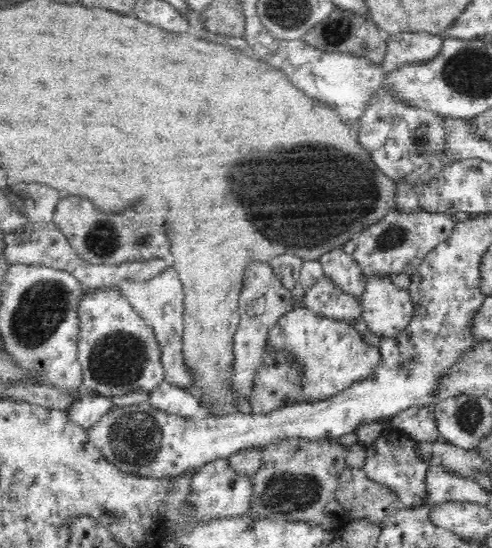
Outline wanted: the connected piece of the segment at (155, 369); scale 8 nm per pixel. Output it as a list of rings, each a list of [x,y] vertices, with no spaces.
[[[114,287],[88,290],[79,307],[81,343],[79,362],[85,389],[102,396],[128,395],[134,390],[152,391],[165,380],[162,346],[154,328],[138,315]]]

